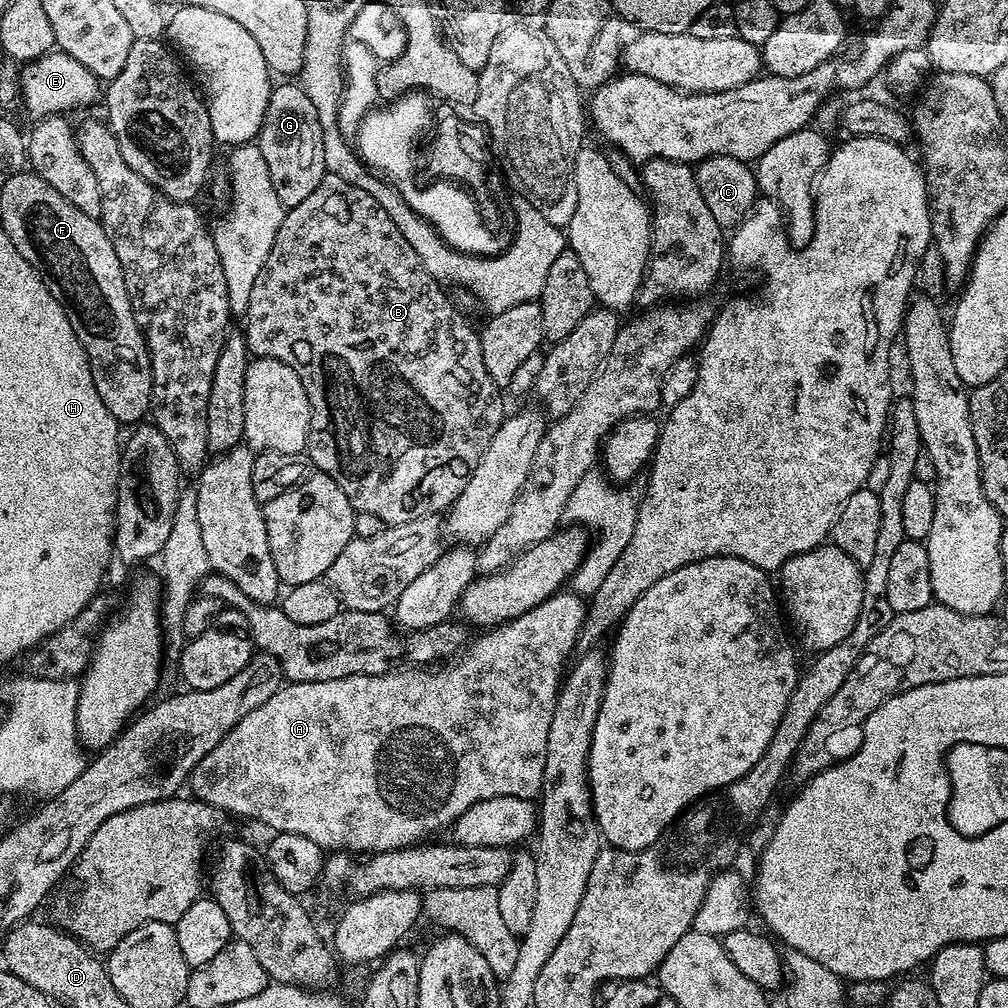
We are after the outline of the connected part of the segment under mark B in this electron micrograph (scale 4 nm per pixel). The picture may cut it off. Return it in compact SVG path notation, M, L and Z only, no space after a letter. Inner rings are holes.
M326 174L322 182L318 182L314 194L298 202L298 206L287 209L282 226L278 226L278 234L274 234L274 244L266 254L266 262L261 266L258 278L254 278L248 311L242 316L242 331L253 357L265 356L286 362L286 366L298 374L310 406L306 456L310 464L312 459L311 467L317 472L325 472L346 494L356 512L375 514L382 518L385 526L391 526L451 509L478 466L484 447L490 438L494 438L500 423L506 418L506 411L500 401L501 389L492 381L486 364L482 362L477 329L472 329L456 313L447 294L440 289L443 288L441 281L430 275L426 266L422 266L418 254L414 254L412 240L404 237L403 230L392 221L391 214L380 202L377 197L366 194L366 190L358 190L358 186L346 182L342 177Z

